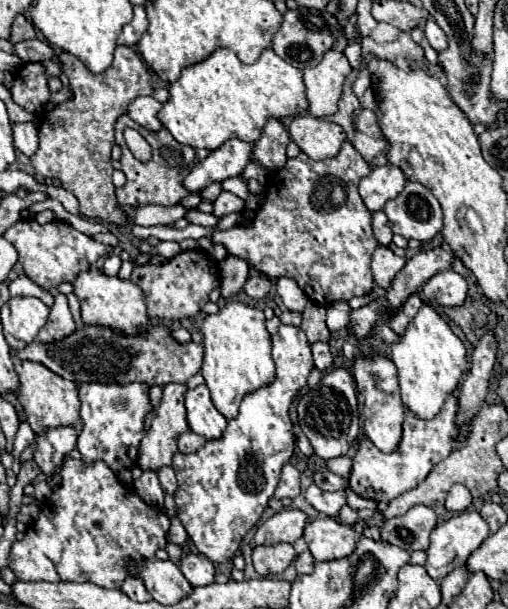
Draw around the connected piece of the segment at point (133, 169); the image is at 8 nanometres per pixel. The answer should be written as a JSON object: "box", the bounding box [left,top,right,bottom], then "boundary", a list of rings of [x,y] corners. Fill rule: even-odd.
{"box":[115,114,191,206],"boundary":[[[123,114],[119,120],[117,120],[117,126],[115,126],[115,140],[119,144],[119,148],[123,150],[123,156],[121,156],[121,170],[125,172],[127,176],[127,184],[117,190],[117,198],[119,198],[119,204],[123,206],[147,206],[147,204],[159,204],[159,206],[175,206],[179,204],[181,198],[187,196],[187,190],[183,190],[183,178],[189,174],[191,170],[191,160],[187,162],[183,158],[183,144],[179,144],[171,132],[167,128],[161,128],[159,132],[151,132],[151,130],[145,130],[143,126],[139,126],[137,122],[133,122],[127,114]],[[125,128],[135,128],[151,146],[151,160],[149,162],[139,162],[131,152],[127,152],[127,144],[123,140],[123,130]]]}

